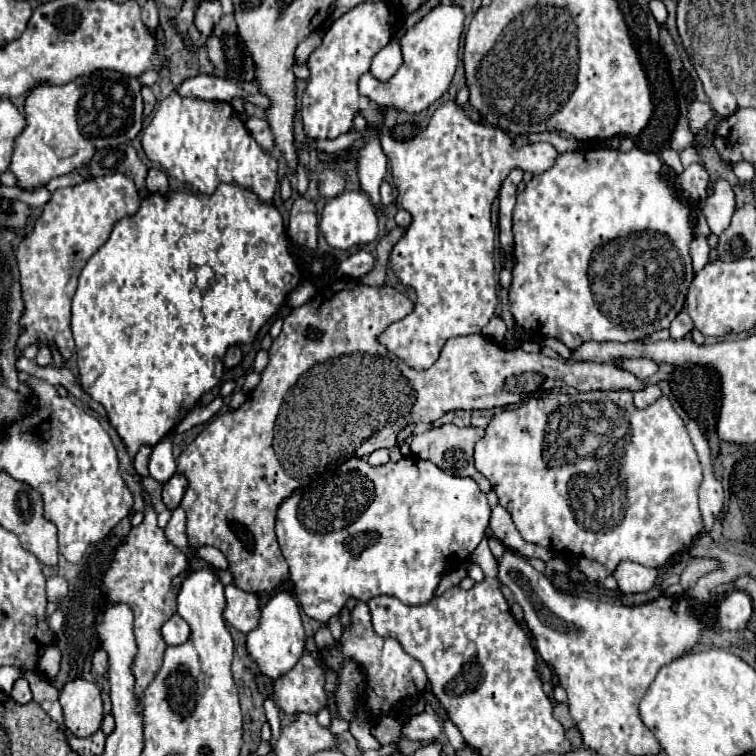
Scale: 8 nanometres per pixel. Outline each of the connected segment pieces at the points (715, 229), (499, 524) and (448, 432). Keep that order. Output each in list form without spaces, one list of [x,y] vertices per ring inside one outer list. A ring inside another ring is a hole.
[[[719,177],[715,183],[713,195],[705,199],[705,207],[703,207],[703,215],[705,215],[707,225],[709,225],[707,243],[711,249],[717,247],[717,239],[719,239],[721,231],[729,227],[733,211],[735,211],[733,189],[725,177]]]
[[[497,505],[497,507],[493,509],[491,525],[489,525],[489,527],[491,527],[493,535],[495,535],[507,549],[511,549],[511,551],[515,551],[515,553],[519,553],[519,555],[523,555],[523,557],[527,557],[527,559],[537,557],[537,559],[549,561],[549,559],[553,557],[553,553],[551,553],[549,549],[527,543],[527,541],[519,535],[519,531],[515,529],[515,523],[513,523],[509,511],[507,511],[505,507],[501,507],[501,505]]]
[[[449,423],[449,425],[435,427],[435,429],[429,429],[425,433],[415,435],[413,441],[411,441],[411,453],[415,457],[419,457],[419,459],[433,461],[439,469],[443,469],[449,475],[455,475],[455,477],[471,477],[473,481],[477,481],[477,485],[481,487],[481,491],[487,493],[491,489],[491,485],[489,485],[489,481],[473,465],[473,447],[483,437],[483,433],[485,431],[479,429],[479,427],[463,427],[463,429],[459,429],[457,425]]]

